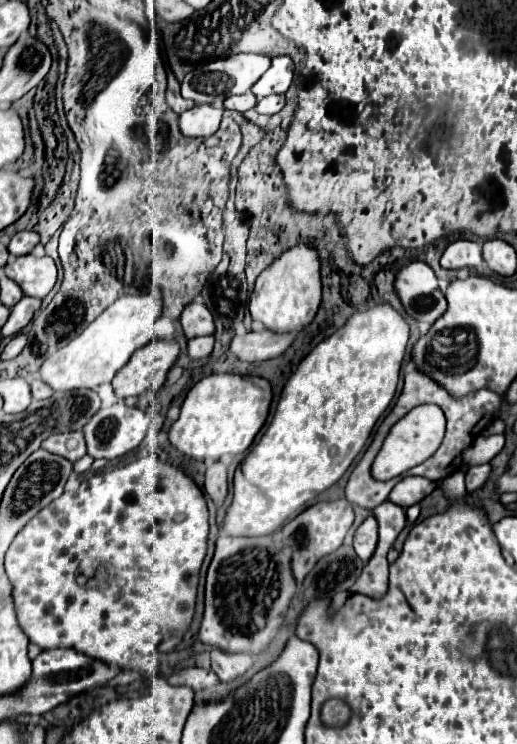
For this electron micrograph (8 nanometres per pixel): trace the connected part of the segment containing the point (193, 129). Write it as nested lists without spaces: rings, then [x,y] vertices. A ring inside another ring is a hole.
[[[210,104],[194,106],[180,114],[180,130],[184,136],[212,136],[220,126],[222,112]]]

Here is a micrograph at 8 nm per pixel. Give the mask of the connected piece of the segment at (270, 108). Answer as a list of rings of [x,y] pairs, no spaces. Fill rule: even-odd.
[[[270,94],[270,96],[264,97],[266,98],[258,100],[258,106],[256,106],[256,110],[258,110],[260,114],[276,114],[276,112],[280,112],[280,110],[284,108],[284,104],[286,104],[284,94]]]

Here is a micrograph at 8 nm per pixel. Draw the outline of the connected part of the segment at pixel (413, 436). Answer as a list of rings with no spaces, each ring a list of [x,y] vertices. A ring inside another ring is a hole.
[[[424,404],[424,406],[416,406],[414,410],[410,410],[402,420],[398,420],[388,438],[384,440],[382,450],[378,452],[374,466],[372,466],[372,476],[376,480],[390,480],[394,476],[400,476],[402,472],[410,470],[412,466],[416,466],[418,462],[428,460],[434,452],[439,448],[443,440],[446,428],[446,418],[444,412],[434,406],[434,404]]]

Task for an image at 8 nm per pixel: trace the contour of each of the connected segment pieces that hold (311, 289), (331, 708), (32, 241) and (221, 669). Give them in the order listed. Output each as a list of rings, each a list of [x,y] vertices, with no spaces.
[[[298,244],[282,252],[268,268],[256,278],[256,288],[250,296],[252,320],[262,322],[274,332],[300,332],[318,312],[322,300],[320,258],[318,250],[310,244]]]
[[[328,700],[322,706],[322,722],[326,726],[344,726],[350,720],[350,708],[342,700]]]
[[[18,232],[12,236],[10,244],[8,244],[8,252],[14,254],[14,256],[24,256],[24,254],[30,254],[32,248],[40,242],[40,236],[36,232]]]
[[[212,650],[210,652],[212,660],[212,670],[222,682],[230,682],[238,676],[242,676],[250,666],[252,666],[252,656],[250,654],[230,654],[222,650]]]

